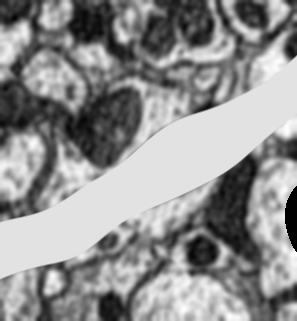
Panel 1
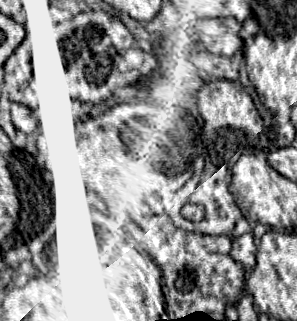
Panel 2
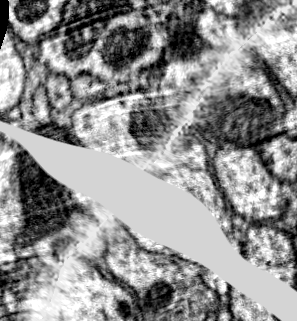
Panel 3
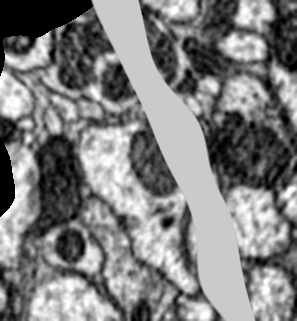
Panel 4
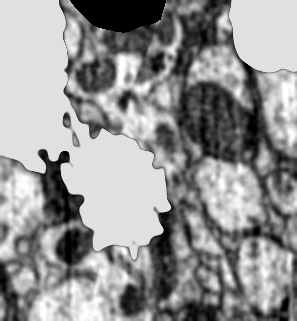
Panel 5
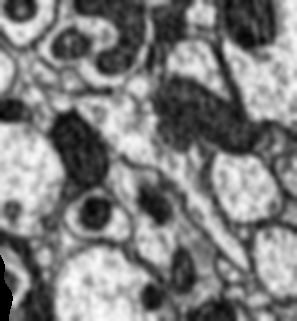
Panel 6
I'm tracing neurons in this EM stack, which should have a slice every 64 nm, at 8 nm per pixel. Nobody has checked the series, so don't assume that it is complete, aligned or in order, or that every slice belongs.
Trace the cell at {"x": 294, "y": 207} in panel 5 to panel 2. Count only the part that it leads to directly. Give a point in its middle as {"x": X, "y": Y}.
{"x": 293, "y": 164}

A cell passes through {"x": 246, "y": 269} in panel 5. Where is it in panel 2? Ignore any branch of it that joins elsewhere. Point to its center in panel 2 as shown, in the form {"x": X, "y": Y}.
{"x": 281, "y": 283}

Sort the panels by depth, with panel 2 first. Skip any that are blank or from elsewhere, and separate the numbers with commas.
2, 1, 3, 4, 6, 5

